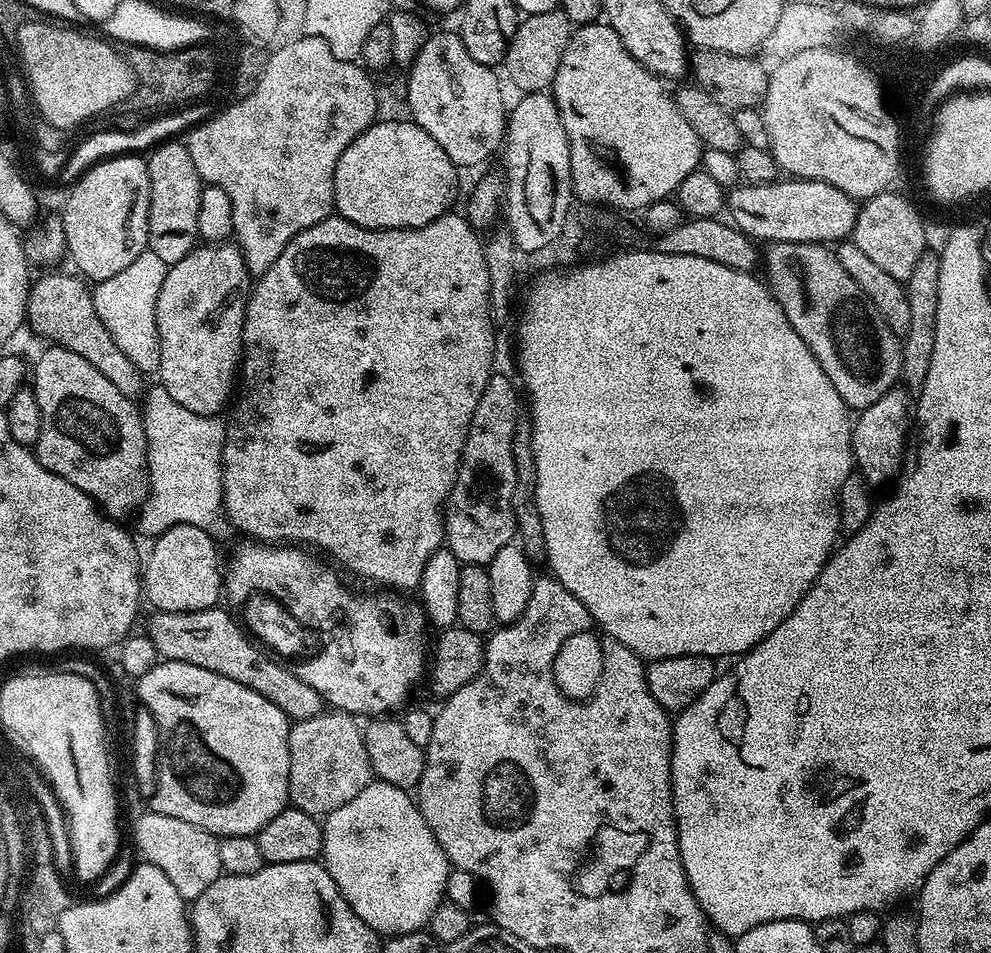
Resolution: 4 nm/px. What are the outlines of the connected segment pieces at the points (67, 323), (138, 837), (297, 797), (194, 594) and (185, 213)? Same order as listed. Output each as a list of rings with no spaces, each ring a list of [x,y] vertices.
[[[64,270],[45,271],[37,280],[35,277],[31,281],[28,289],[27,327],[32,327],[53,345],[74,350],[78,358],[86,358],[86,362],[106,374],[106,378],[110,378],[110,382],[114,382],[114,386],[118,386],[122,394],[133,398],[143,397],[146,391],[145,373],[134,366],[134,362],[130,362],[130,358],[126,358],[126,354],[118,350],[118,342],[110,338],[110,330],[106,330],[102,318],[98,318],[89,285],[79,275],[67,276],[60,271]]]
[[[145,810],[132,828],[132,840],[135,851],[144,855],[141,856],[143,863],[158,866],[158,870],[162,870],[162,874],[170,878],[174,890],[178,890],[178,894],[186,902],[198,899],[202,890],[214,886],[214,882],[222,875],[222,861],[218,859],[218,839],[202,830],[202,826],[193,826],[191,822],[166,818],[166,814]]]
[[[328,710],[314,718],[295,721],[288,729],[288,745],[288,798],[291,807],[311,816],[327,818],[338,806],[346,806],[373,779],[361,725],[347,711]]]
[[[179,524],[170,526],[162,535],[151,541],[152,549],[148,552],[148,560],[142,564],[142,596],[158,612],[193,612],[215,608],[222,600],[222,556],[216,553],[217,541],[206,534],[198,526]]]
[[[161,143],[151,149],[147,161],[150,178],[147,251],[158,254],[158,258],[162,258],[164,264],[171,266],[182,262],[182,258],[186,258],[186,254],[190,254],[193,248],[197,247],[200,235],[198,202],[206,188],[198,170],[194,170],[187,143]]]

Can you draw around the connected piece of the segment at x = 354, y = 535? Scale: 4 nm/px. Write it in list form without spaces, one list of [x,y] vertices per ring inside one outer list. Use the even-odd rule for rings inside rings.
[[[449,210],[444,215],[434,218],[434,222],[426,222],[426,226],[417,228],[363,228],[349,220],[343,220],[339,214],[333,214],[327,220],[318,222],[302,234],[298,234],[278,254],[278,262],[266,270],[253,283],[252,291],[248,298],[246,314],[244,315],[244,351],[242,353],[242,379],[238,384],[238,395],[231,405],[232,417],[227,417],[224,430],[224,511],[233,529],[241,528],[245,537],[256,542],[295,542],[300,546],[311,546],[321,553],[329,552],[342,567],[364,580],[373,580],[381,584],[381,589],[395,590],[400,594],[408,594],[408,591],[419,589],[422,570],[426,570],[426,562],[430,562],[432,555],[445,543],[444,538],[444,509],[448,493],[452,490],[452,483],[456,480],[456,471],[460,465],[460,452],[468,437],[468,431],[472,425],[472,415],[478,406],[478,398],[482,398],[482,390],[486,390],[486,382],[494,374],[492,359],[496,356],[496,332],[497,325],[492,323],[490,314],[490,277],[486,266],[486,254],[484,253],[485,241],[481,233],[473,228],[467,215],[455,216],[455,211]]]

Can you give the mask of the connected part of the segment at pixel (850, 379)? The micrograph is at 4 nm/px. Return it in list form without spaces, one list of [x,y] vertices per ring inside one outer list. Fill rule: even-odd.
[[[798,242],[769,243],[762,252],[763,279],[766,288],[774,297],[774,303],[782,306],[782,314],[786,314],[788,325],[794,326],[796,336],[802,338],[804,347],[818,358],[818,366],[830,378],[834,390],[838,390],[838,398],[850,410],[859,410],[866,406],[874,406],[882,394],[897,387],[901,379],[900,357],[902,340],[876,312],[876,307],[864,297],[864,291],[842,270],[842,262],[838,262],[835,251],[823,244],[799,244]]]

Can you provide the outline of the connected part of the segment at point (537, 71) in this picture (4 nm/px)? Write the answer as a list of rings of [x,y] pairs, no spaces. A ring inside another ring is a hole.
[[[561,7],[550,10],[546,14],[524,16],[520,25],[516,27],[514,38],[504,56],[502,68],[503,71],[508,71],[507,79],[526,94],[548,92],[554,82],[554,74],[558,74],[562,53],[565,52],[566,42],[570,42],[573,31],[574,26],[570,18],[566,18]]]

